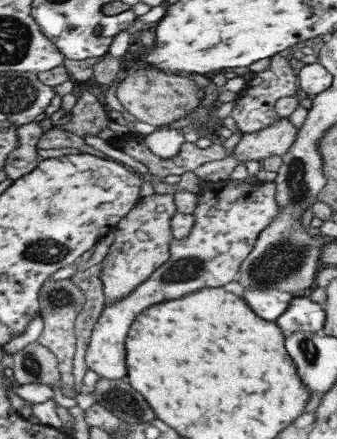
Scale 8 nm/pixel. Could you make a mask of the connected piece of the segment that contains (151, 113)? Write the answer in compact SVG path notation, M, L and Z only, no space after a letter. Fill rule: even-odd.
M141 67L120 81L115 97L135 120L157 128L190 114L204 97L203 92L205 91L199 89L188 75L165 74L152 67Z

